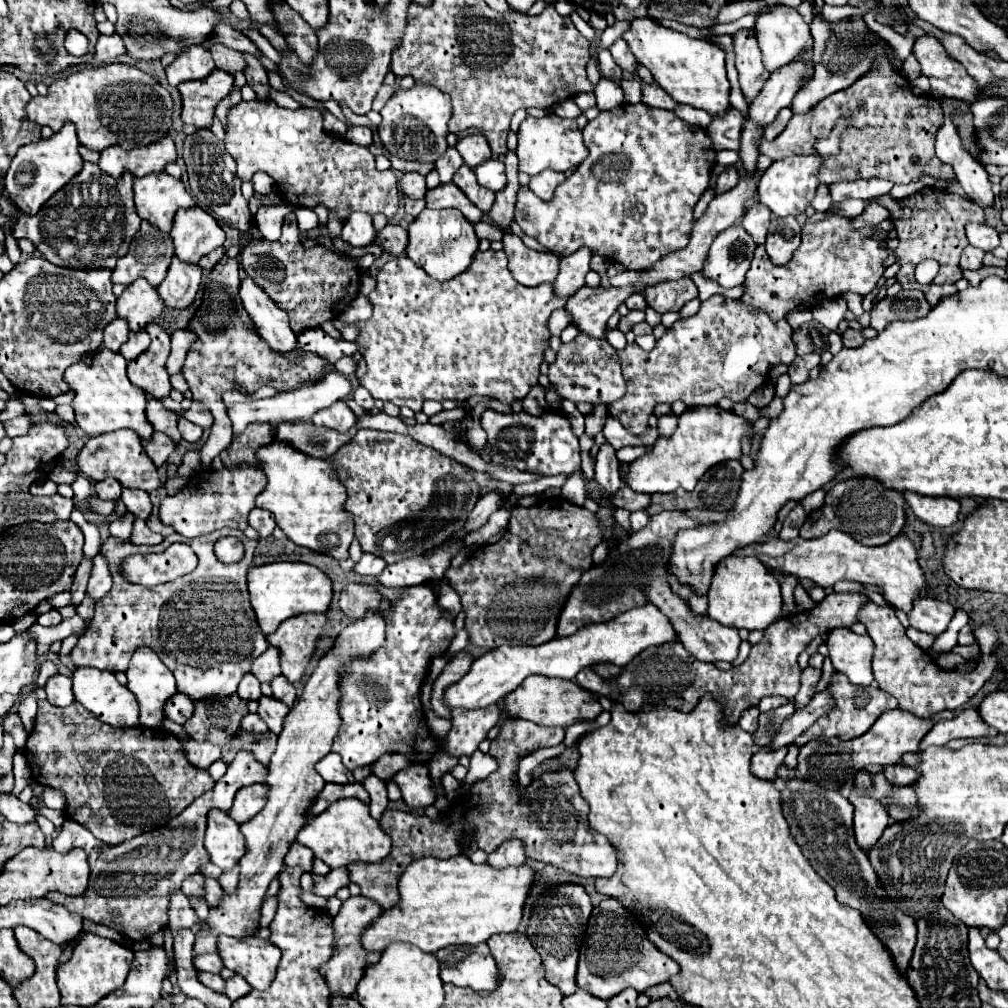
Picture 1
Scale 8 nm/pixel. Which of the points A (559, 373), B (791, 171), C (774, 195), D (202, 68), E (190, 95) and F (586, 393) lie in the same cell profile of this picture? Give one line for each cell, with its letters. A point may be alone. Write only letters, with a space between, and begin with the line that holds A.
A F
B C
D
E

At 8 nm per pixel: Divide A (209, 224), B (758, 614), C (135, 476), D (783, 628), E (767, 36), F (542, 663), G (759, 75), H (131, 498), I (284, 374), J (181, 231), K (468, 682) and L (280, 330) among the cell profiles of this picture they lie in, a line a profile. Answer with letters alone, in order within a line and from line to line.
A J
B
C
D
E
F K
G
H
I
L

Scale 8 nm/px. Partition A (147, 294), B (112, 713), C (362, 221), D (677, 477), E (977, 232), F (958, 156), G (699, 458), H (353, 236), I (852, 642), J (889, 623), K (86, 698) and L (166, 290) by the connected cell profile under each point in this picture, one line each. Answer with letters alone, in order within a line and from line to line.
A
B K
C H
D G
E
F
I
J
L

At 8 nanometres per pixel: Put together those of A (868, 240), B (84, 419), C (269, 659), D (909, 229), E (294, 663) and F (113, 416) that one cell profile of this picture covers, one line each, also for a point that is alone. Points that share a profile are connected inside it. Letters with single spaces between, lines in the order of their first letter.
A
B F
C
D
E

